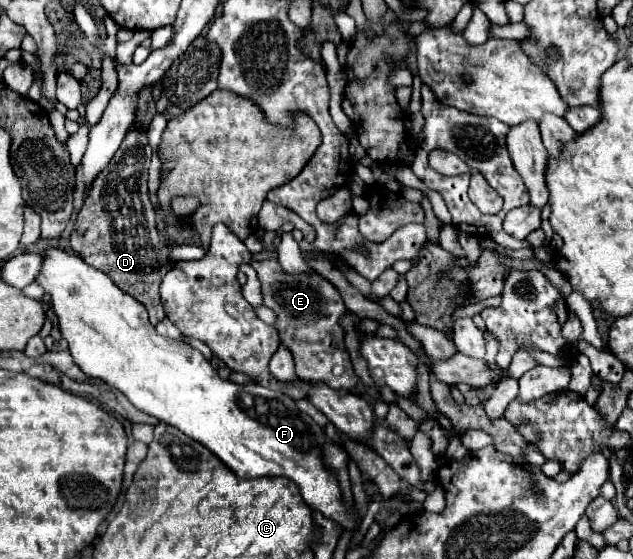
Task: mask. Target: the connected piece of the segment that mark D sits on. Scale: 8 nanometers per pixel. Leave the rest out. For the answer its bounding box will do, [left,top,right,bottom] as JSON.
[70,125,176,325]

